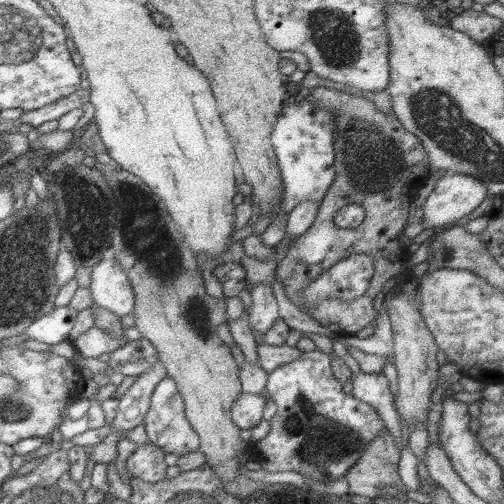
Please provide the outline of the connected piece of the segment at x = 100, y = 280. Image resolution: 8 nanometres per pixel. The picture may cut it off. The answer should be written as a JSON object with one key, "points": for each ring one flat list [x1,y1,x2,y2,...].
{"points":[[102,260,91,274,90,292,93,301,120,318,135,309,135,294,128,276,115,260]]}

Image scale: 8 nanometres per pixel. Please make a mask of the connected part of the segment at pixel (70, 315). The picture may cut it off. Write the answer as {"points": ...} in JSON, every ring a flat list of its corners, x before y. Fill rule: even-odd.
{"points":[[70,306,54,307,48,314,32,322,23,335,48,345,69,341,69,335,79,312]]}

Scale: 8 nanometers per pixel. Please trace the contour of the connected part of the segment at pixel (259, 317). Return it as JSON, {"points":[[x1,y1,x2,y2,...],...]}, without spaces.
{"points":[[258,284,251,290,253,299,252,313,249,316,252,332,260,334,264,339,266,332,279,318,279,308,277,298,271,286]]}

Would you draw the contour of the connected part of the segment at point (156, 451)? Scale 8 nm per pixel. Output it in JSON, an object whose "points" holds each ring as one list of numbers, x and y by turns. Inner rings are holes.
{"points":[[155,444,138,445,127,459,127,470,144,482,155,484,166,479,167,464,164,455,167,452]]}

